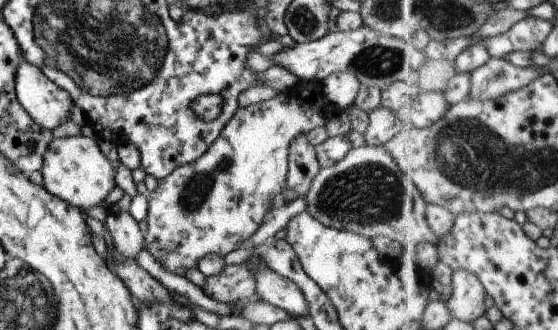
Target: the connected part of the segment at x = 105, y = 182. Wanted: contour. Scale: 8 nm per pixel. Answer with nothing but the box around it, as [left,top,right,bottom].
[40,136,116,212]

